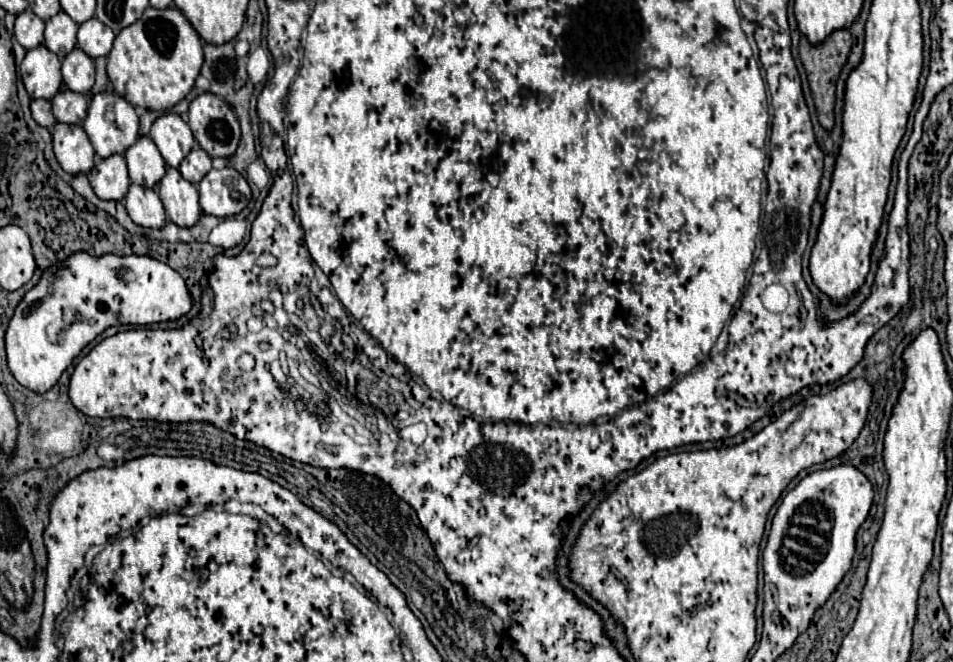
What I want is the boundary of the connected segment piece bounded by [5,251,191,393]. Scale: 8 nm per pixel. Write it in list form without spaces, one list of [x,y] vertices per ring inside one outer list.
[[[77,251],[65,259],[61,267],[53,273],[43,273],[39,283],[25,293],[25,297],[15,307],[15,313],[5,331],[7,363],[13,377],[27,389],[35,393],[47,393],[61,377],[61,373],[71,365],[71,361],[81,353],[81,349],[93,341],[101,331],[111,325],[149,325],[169,319],[179,319],[189,313],[191,295],[185,281],[177,271],[173,271],[163,261],[149,255],[115,255],[105,253],[93,257],[87,251]]]

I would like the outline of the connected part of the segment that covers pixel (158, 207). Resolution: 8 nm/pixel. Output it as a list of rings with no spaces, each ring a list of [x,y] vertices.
[[[131,183],[123,201],[125,201],[129,217],[137,225],[149,227],[149,229],[157,229],[157,227],[165,225],[165,221],[167,221],[165,209],[163,209],[163,203],[155,189]]]

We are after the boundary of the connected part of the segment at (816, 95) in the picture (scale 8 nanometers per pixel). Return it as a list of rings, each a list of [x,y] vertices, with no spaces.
[[[837,29],[833,31],[823,43],[819,45],[811,45],[807,41],[807,37],[801,37],[799,41],[799,57],[801,57],[801,63],[807,71],[807,77],[809,77],[809,87],[811,87],[811,95],[813,95],[813,101],[815,101],[815,107],[817,107],[817,117],[819,117],[819,123],[825,127],[825,129],[831,129],[833,127],[833,105],[835,105],[835,83],[837,83],[837,77],[841,73],[841,67],[845,65],[847,61],[847,55],[851,51],[851,33],[849,29]]]

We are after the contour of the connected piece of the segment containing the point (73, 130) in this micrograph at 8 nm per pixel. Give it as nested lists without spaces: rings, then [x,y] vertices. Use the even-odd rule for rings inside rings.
[[[55,123],[53,151],[67,173],[89,173],[95,165],[95,149],[81,125]]]

